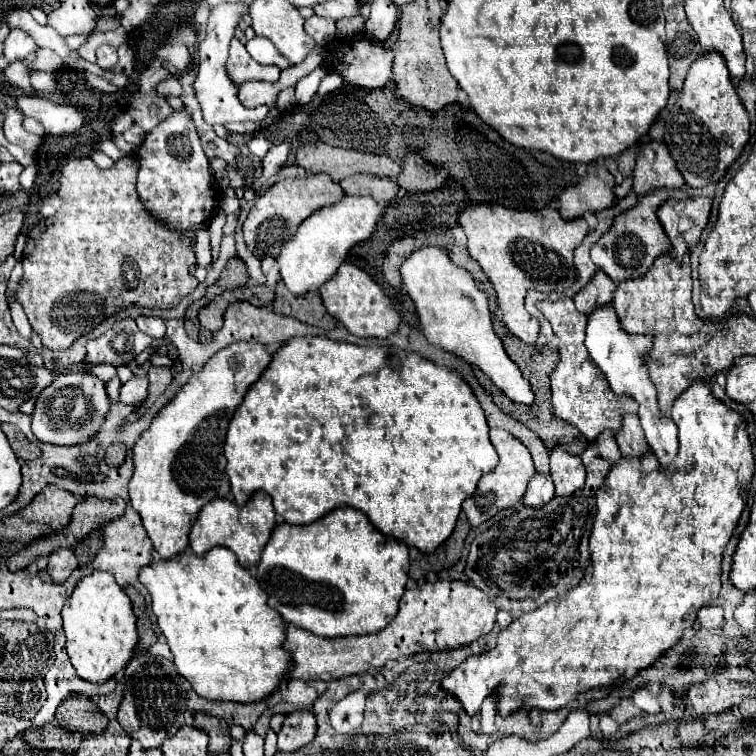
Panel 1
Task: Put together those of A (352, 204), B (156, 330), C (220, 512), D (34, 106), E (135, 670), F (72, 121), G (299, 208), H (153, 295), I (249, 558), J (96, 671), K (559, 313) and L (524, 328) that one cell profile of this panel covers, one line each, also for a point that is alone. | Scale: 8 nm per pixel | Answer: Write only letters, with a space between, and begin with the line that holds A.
A
B
C I
D F
E
G
H
J
K
L

